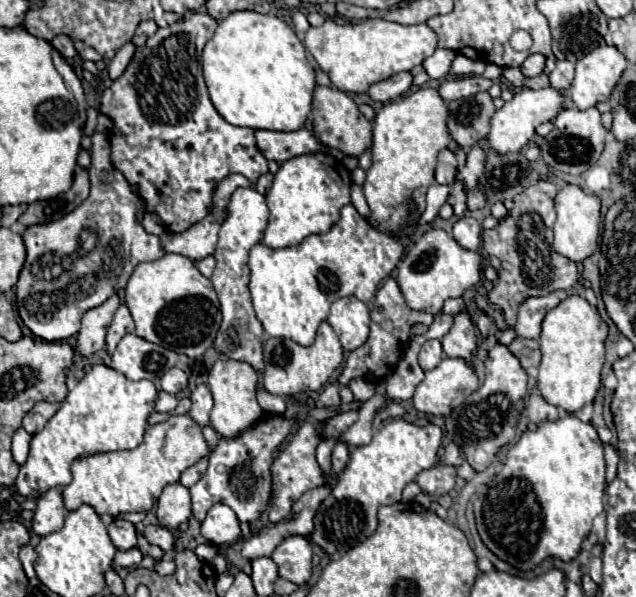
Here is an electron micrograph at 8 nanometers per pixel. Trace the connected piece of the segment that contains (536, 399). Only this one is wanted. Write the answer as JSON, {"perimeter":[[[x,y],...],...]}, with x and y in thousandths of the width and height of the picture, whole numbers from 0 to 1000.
{"perimeter":[[[838,657],[829,677],[829,697],[841,714],[847,714],[847,707],[866,707],[866,700],[879,700],[879,683],[860,677],[847,657]]]}

